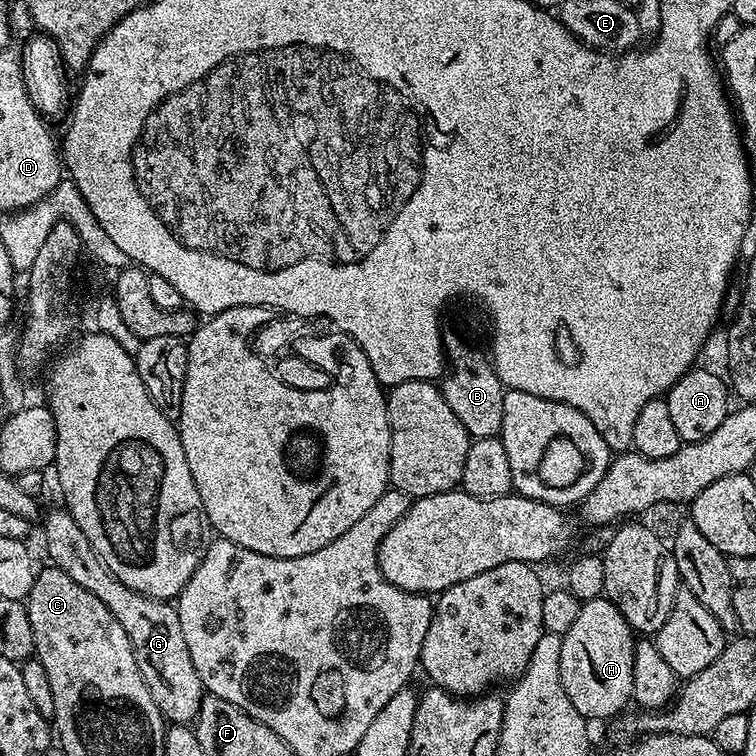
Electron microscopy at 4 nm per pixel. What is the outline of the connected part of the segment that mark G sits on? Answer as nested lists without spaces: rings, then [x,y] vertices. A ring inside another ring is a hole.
[[[57,506],[43,513],[44,548],[48,551],[51,567],[61,568],[78,586],[90,590],[94,598],[100,599],[118,618],[122,630],[126,630],[126,638],[130,638],[134,658],[138,662],[138,670],[142,670],[142,678],[146,682],[146,690],[150,690],[150,698],[164,715],[165,721],[172,724],[191,725],[200,713],[201,702],[205,695],[204,684],[198,678],[194,668],[194,658],[190,658],[190,649],[186,647],[186,637],[182,635],[182,622],[178,622],[175,603],[167,600],[155,600],[146,594],[138,594],[138,590],[130,590],[126,582],[122,582],[108,569],[106,562],[90,546],[90,538],[82,534],[82,526],[74,522],[74,518],[63,506]]]

